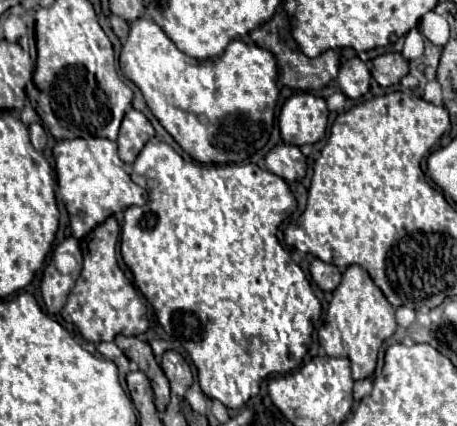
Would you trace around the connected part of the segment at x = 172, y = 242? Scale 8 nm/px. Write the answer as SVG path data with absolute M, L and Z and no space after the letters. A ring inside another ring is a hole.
M155 137L144 145L140 155L136 157L136 161L132 165L132 181L148 191L148 203L144 207L128 207L124 211L120 233L122 259L128 265L128 269L132 271L136 287L142 291L142 295L154 307L158 323L164 327L164 331L168 335L178 339L180 345L184 347L184 351L190 355L190 360L198 369L198 381L200 381L204 395L208 395L210 399L222 401L228 409L238 409L250 397L258 395L262 379L266 379L268 375L294 371L302 363L302 357L306 355L308 345L310 345L314 325L321 317L322 306L312 291L310 281L306 279L304 271L292 261L289 250L282 246L276 238L280 223L296 211L296 199L290 193L284 179L280 179L278 175L274 175L266 169L260 169L254 163L248 163L248 165L204 165L198 162L184 161L168 143L162 143Z

